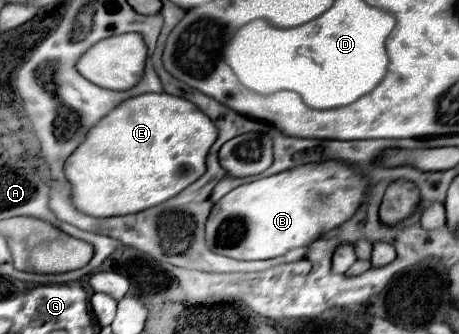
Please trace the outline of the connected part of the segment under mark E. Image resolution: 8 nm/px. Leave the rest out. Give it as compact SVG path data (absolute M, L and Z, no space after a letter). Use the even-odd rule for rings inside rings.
M144 93L122 101L94 125L82 145L66 159L64 175L72 185L74 207L92 217L130 215L168 201L200 179L206 171L206 155L218 137L218 129L194 103L168 93Z

